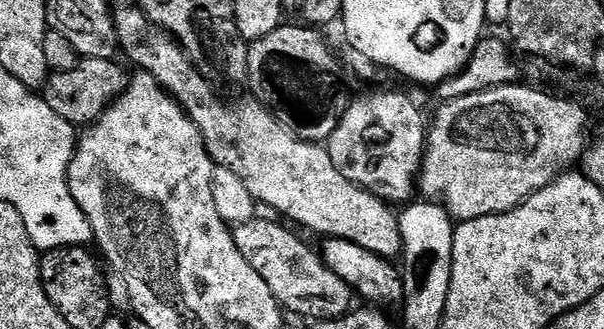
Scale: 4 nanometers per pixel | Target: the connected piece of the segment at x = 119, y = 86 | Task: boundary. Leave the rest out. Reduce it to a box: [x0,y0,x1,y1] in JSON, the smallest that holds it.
[41,57,129,127]

